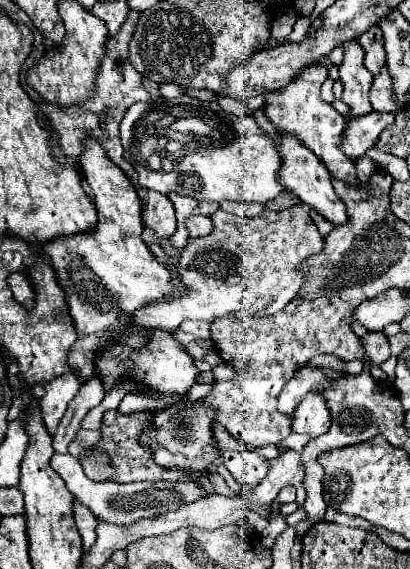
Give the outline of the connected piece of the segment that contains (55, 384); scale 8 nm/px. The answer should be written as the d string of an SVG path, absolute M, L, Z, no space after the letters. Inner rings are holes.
M66 373L64 377L56 377L52 379L44 389L46 395L40 399L40 413L44 417L44 425L48 429L48 433L56 433L56 427L68 407L68 403L76 397L78 389L80 389L80 381L76 377L76 373Z

